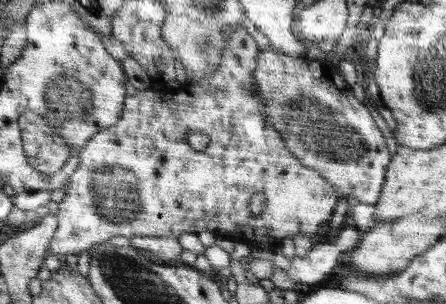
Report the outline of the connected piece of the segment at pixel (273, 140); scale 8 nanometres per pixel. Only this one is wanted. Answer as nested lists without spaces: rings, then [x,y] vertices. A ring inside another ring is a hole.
[[[237,29],[233,33],[226,33],[226,44],[222,49],[222,56],[215,68],[214,74],[199,81],[187,82],[179,90],[154,91],[152,88],[143,91],[130,91],[127,96],[127,109],[123,108],[123,121],[119,120],[119,125],[111,126],[95,133],[94,137],[80,151],[81,165],[78,172],[74,173],[69,183],[65,185],[65,197],[58,205],[58,225],[57,231],[51,238],[47,256],[59,257],[59,255],[79,255],[85,250],[89,250],[93,245],[102,243],[117,235],[123,235],[131,240],[137,236],[175,236],[178,238],[182,233],[196,233],[201,231],[211,231],[217,235],[230,237],[234,242],[241,242],[248,245],[253,252],[261,249],[276,250],[281,246],[285,237],[294,235],[315,235],[319,227],[333,215],[335,203],[337,203],[337,193],[335,188],[317,170],[303,167],[294,155],[286,148],[284,137],[273,127],[266,124],[266,115],[262,108],[262,101],[254,94],[254,71],[258,67],[259,47],[251,39],[251,35],[243,29]],[[187,131],[201,131],[210,137],[210,142],[204,151],[195,151],[187,140]],[[253,193],[262,193],[265,198],[263,209],[254,214],[249,211],[249,202]]]

